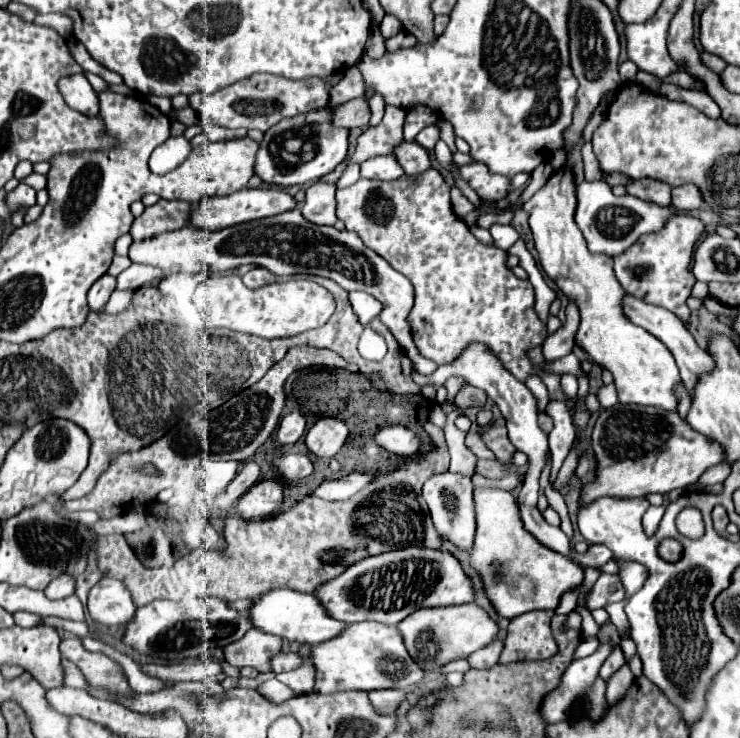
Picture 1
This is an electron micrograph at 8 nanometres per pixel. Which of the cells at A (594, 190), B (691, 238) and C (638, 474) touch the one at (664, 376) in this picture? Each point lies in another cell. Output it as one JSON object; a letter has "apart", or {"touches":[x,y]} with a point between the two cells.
{"A":{"touches":[581,230]},"B":{"touches":[617,277]},"C":{"touches":[647,405]}}

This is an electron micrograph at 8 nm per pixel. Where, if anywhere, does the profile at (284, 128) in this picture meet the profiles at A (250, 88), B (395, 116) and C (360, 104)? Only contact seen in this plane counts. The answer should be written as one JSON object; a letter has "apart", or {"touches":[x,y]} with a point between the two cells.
{"A":{"touches":[294,115]},"B":{"touches":[333,168]},"C":{"touches":[335,124]}}

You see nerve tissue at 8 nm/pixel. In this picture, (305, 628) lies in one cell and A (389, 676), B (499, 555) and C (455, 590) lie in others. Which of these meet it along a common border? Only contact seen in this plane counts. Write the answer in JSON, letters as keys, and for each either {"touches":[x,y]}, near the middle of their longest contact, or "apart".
{"A":{"touches":[332,637]},"B":"apart","C":{"touches":[328,610]}}

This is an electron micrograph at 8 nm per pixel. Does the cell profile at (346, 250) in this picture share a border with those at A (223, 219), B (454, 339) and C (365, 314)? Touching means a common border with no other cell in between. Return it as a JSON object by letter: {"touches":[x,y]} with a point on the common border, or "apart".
{"A":{"touches":[242,223]},"B":{"touches":[411,285]},"C":{"touches":[373,297]}}

